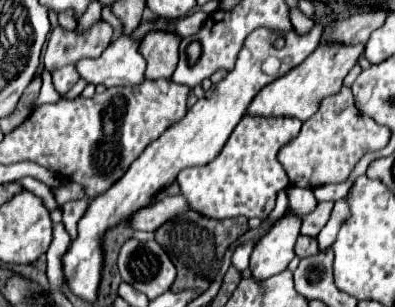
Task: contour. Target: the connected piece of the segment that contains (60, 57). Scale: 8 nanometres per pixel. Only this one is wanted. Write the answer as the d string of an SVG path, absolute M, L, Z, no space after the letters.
M100 20L84 32L68 32L62 26L56 26L50 34L48 48L44 54L44 66L48 72L76 64L80 58L96 58L110 44L112 28Z

